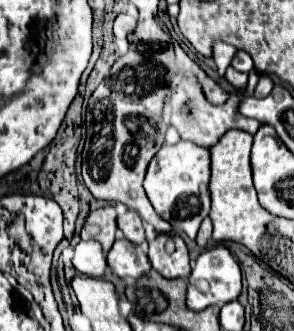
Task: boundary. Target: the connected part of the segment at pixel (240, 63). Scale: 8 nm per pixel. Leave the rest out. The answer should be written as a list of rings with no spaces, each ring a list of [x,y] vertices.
[[[237,50],[231,66],[235,70],[239,70],[239,72],[251,72],[253,70],[253,60],[251,60],[251,56],[245,50]]]

